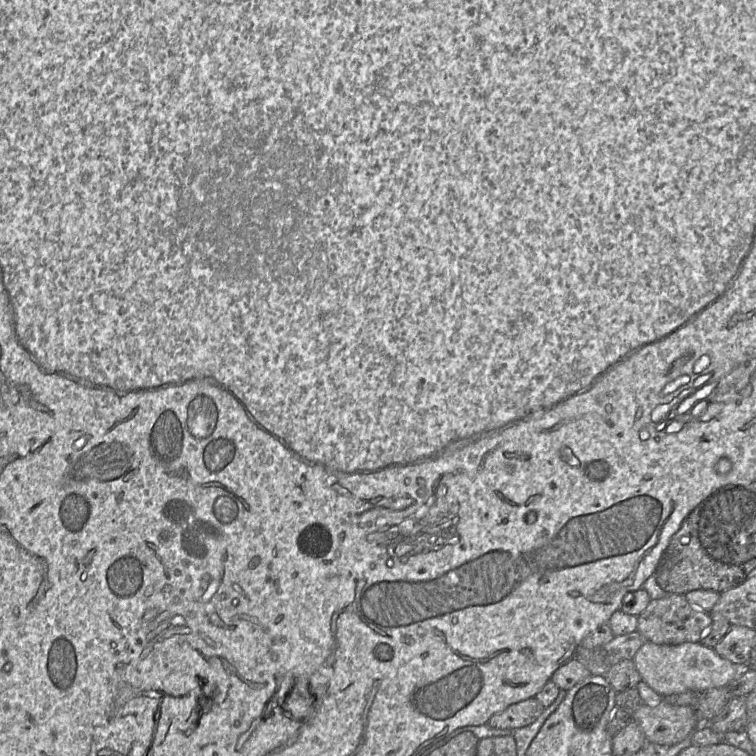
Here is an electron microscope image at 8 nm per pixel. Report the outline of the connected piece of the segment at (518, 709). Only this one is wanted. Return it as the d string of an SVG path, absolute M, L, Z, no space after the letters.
M535 697L528 698L494 714L487 725L498 729L521 728L533 723L543 710L544 707Z

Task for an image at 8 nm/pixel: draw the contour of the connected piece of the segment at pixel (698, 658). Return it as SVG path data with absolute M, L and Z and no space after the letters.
M645 641L637 650L633 661L636 670L641 676L641 680L663 697L687 691L702 692L709 688L728 687L731 682L739 677L739 674L744 669L749 669L748 663L745 666L737 665L721 657L716 653L714 648L708 647L700 642L685 642L677 645L666 645Z

